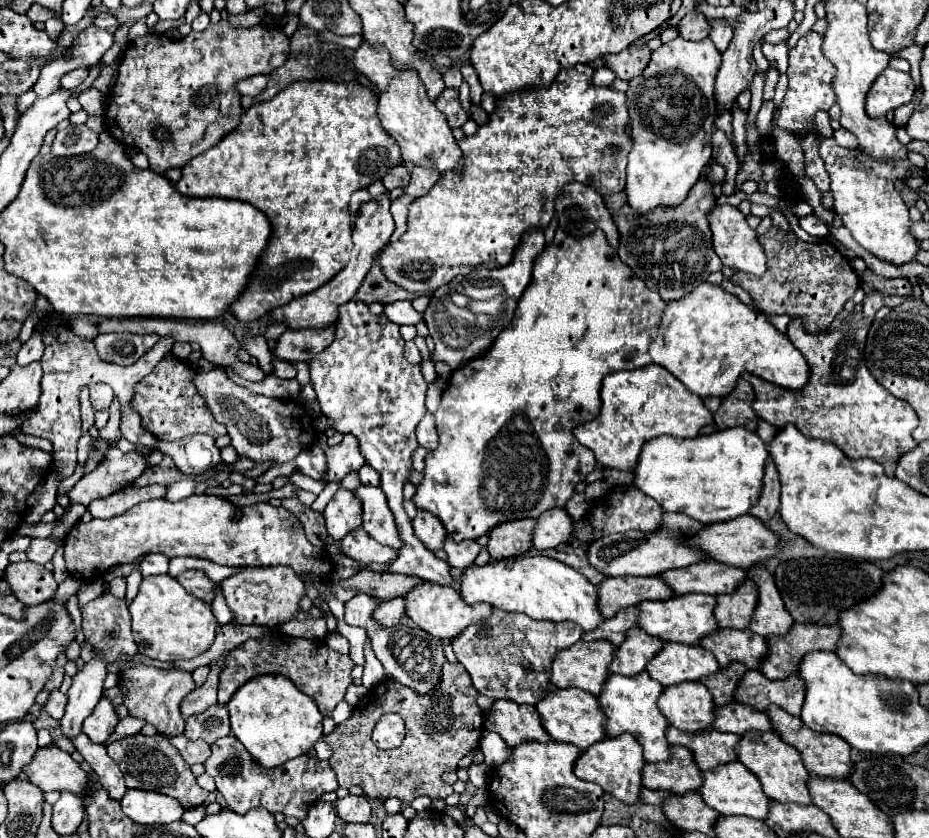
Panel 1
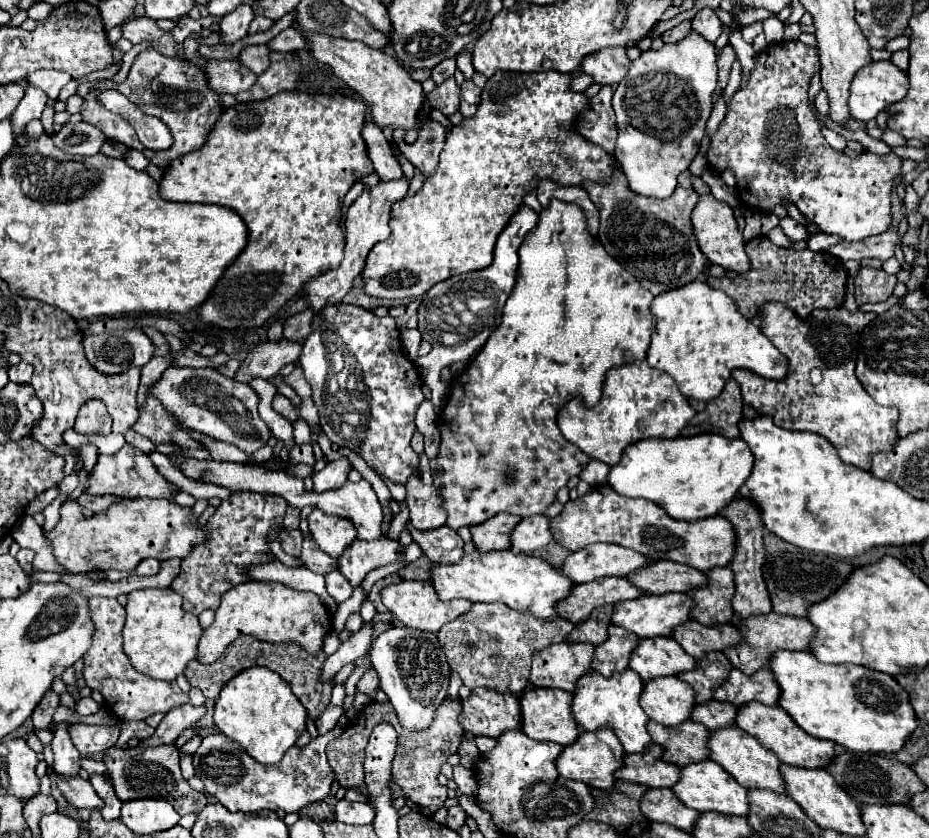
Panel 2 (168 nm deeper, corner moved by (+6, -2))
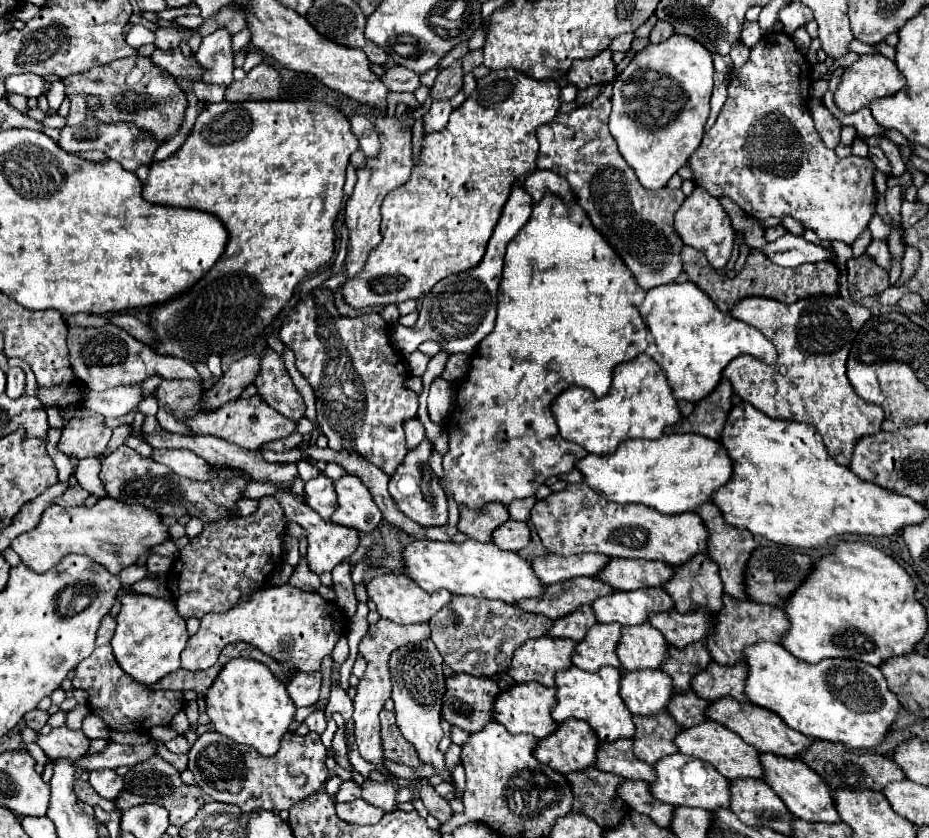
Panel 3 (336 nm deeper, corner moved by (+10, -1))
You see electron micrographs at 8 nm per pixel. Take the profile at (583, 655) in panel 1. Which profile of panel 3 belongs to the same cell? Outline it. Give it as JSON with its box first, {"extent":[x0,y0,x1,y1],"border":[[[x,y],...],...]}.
{"extent":[508,636,576,688],"border":[[[542,636],[528,640],[514,654],[508,674],[516,682],[538,682],[556,688],[556,674],[572,666],[576,642],[568,638]]]}

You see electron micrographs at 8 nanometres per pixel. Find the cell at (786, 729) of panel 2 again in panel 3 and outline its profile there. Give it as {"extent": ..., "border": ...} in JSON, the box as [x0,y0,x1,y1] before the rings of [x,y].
{"extent":[708,698,812,758],"border":[[[734,698],[716,700],[716,702],[710,704],[708,716],[710,716],[710,720],[720,722],[722,726],[736,732],[744,742],[752,744],[758,752],[770,752],[770,754],[776,754],[776,756],[798,758],[812,744],[812,740],[808,736],[802,736],[800,732],[794,732],[778,714],[774,714],[774,712],[766,710],[766,708],[758,708],[758,706],[750,704],[750,702],[738,702]]]}

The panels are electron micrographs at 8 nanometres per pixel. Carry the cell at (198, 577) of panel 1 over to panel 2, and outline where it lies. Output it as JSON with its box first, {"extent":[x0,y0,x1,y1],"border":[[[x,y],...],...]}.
{"extent":[172,493,286,615],"border":[[[234,493],[230,499],[222,501],[206,523],[206,543],[194,545],[192,553],[182,559],[182,569],[172,583],[172,589],[184,599],[182,609],[194,615],[200,615],[204,609],[214,611],[228,589],[250,581],[246,569],[252,565],[264,565],[272,559],[268,535],[274,525],[278,525],[278,529],[282,527],[286,509],[286,499],[260,493]]]}

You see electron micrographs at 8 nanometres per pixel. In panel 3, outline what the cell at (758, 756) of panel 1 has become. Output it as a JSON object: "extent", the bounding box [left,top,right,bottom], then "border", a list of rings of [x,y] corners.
{"extent":[676,720,764,780],"border":[[[706,720],[706,724],[698,724],[694,728],[682,730],[676,738],[676,746],[682,754],[700,758],[704,762],[710,762],[724,778],[736,780],[736,778],[764,778],[764,766],[760,762],[760,752],[754,750],[754,746],[746,744],[738,734],[728,730],[726,726]]]}

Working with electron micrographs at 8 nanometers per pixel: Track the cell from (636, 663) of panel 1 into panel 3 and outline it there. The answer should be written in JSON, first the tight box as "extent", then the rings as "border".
{"extent":[572,624,620,672],"border":[[[594,624],[588,636],[576,646],[572,664],[588,672],[598,672],[606,664],[620,668],[620,660],[616,656],[616,646],[620,644],[620,638],[620,624]]]}

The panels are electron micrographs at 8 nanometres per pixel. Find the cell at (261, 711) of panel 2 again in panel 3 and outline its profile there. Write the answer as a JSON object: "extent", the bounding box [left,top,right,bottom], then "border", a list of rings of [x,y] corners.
{"extent":[206,660,296,756],"border":[[[230,660],[206,694],[206,712],[222,736],[234,742],[256,748],[262,756],[274,756],[280,748],[282,736],[288,732],[296,706],[288,696],[286,686],[256,660]]]}

